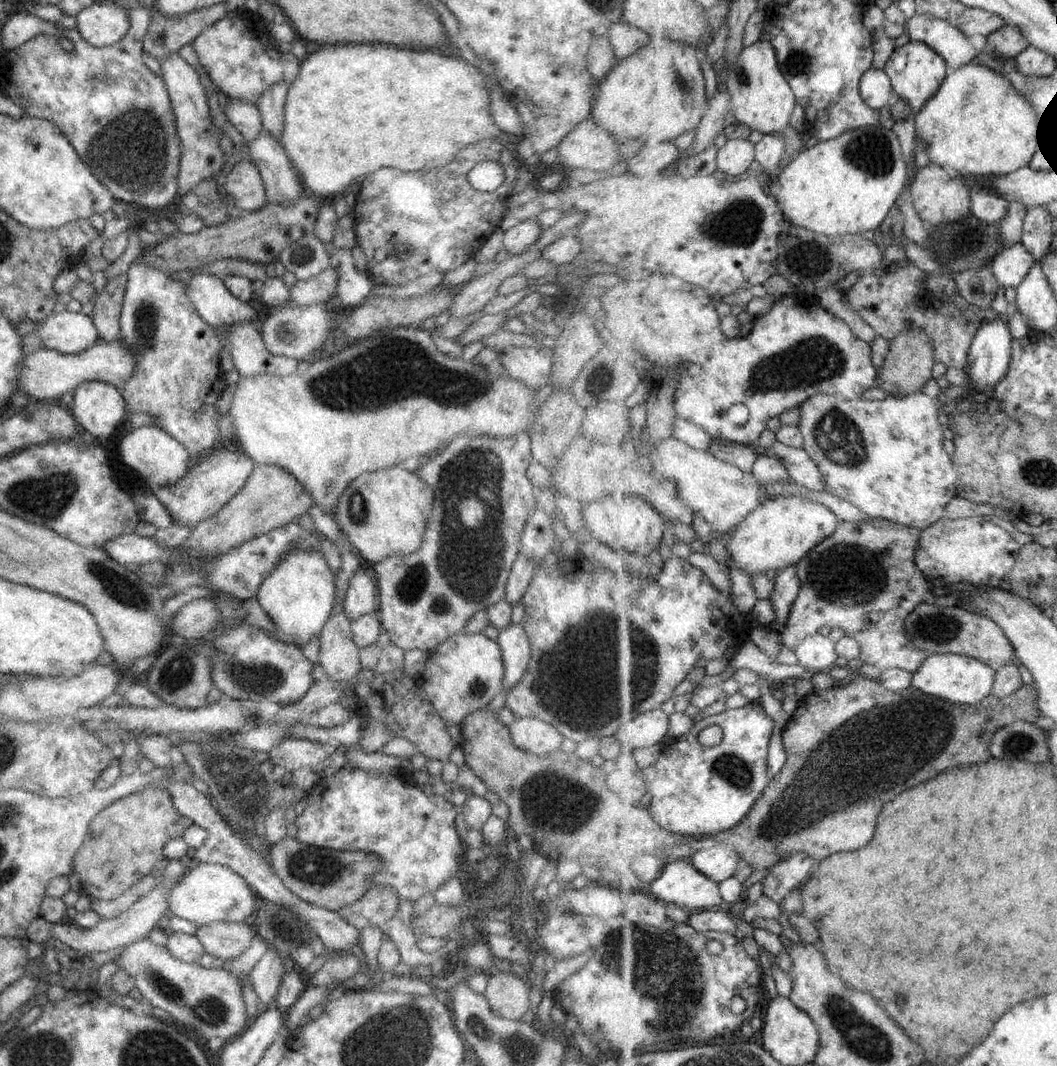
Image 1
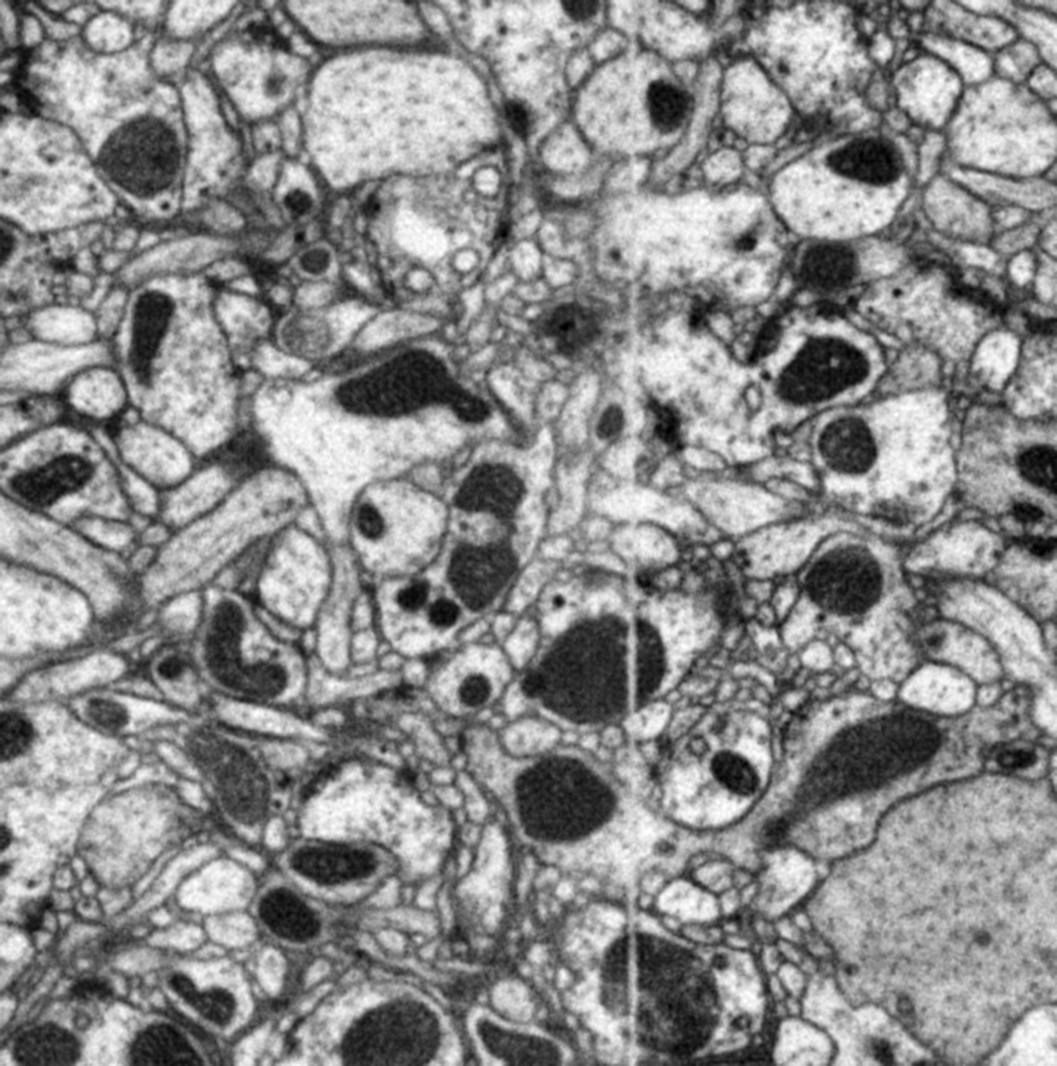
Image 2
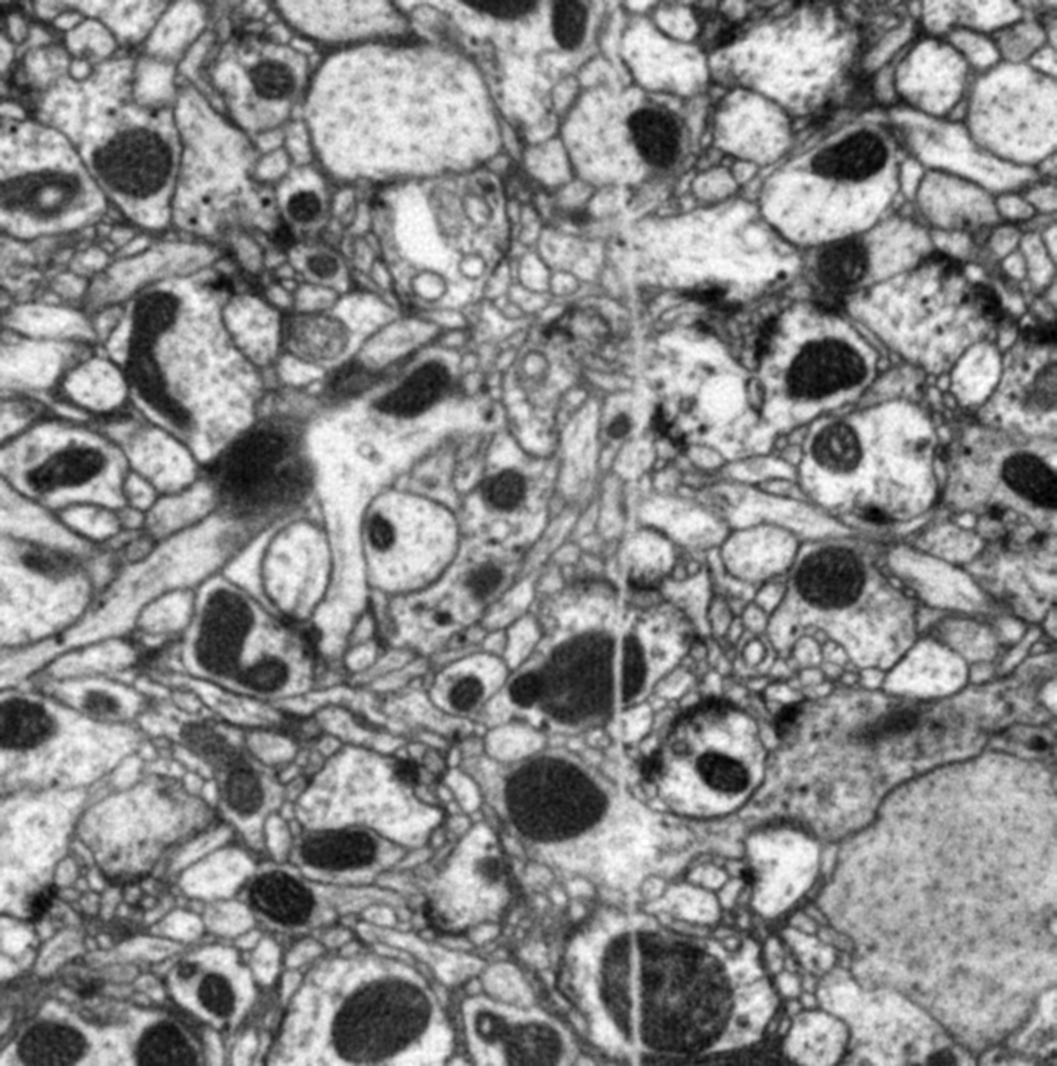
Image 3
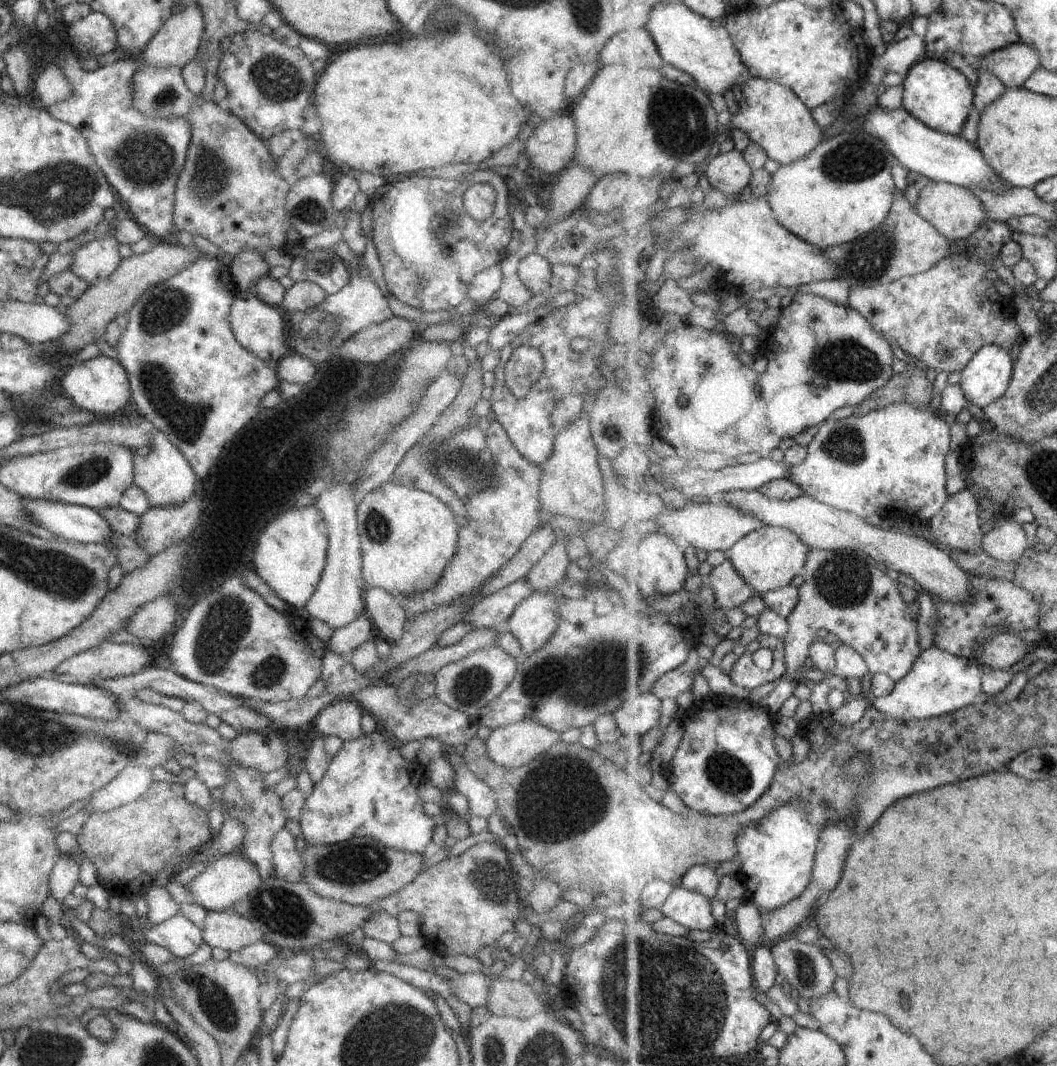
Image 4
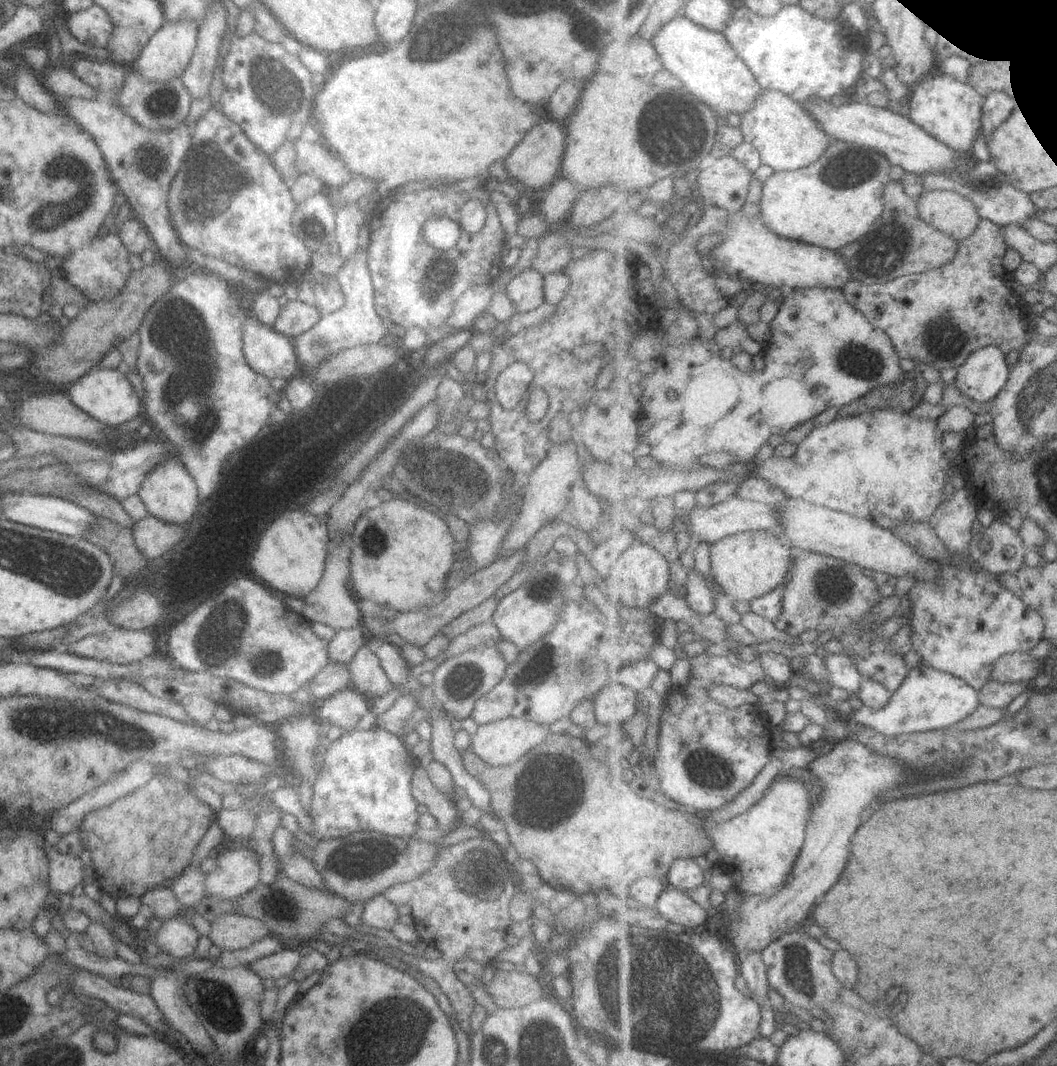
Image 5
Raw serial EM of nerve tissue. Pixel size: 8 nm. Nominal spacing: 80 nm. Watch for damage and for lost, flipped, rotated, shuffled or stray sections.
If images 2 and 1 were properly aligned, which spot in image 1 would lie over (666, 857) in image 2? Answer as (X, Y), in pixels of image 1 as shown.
(661, 850)

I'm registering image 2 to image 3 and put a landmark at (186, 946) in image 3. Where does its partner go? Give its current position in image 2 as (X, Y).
(186, 956)

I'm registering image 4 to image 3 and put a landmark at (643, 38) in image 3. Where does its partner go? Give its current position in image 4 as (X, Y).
(661, 10)

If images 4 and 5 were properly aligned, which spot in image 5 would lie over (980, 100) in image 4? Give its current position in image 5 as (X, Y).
(984, 110)

